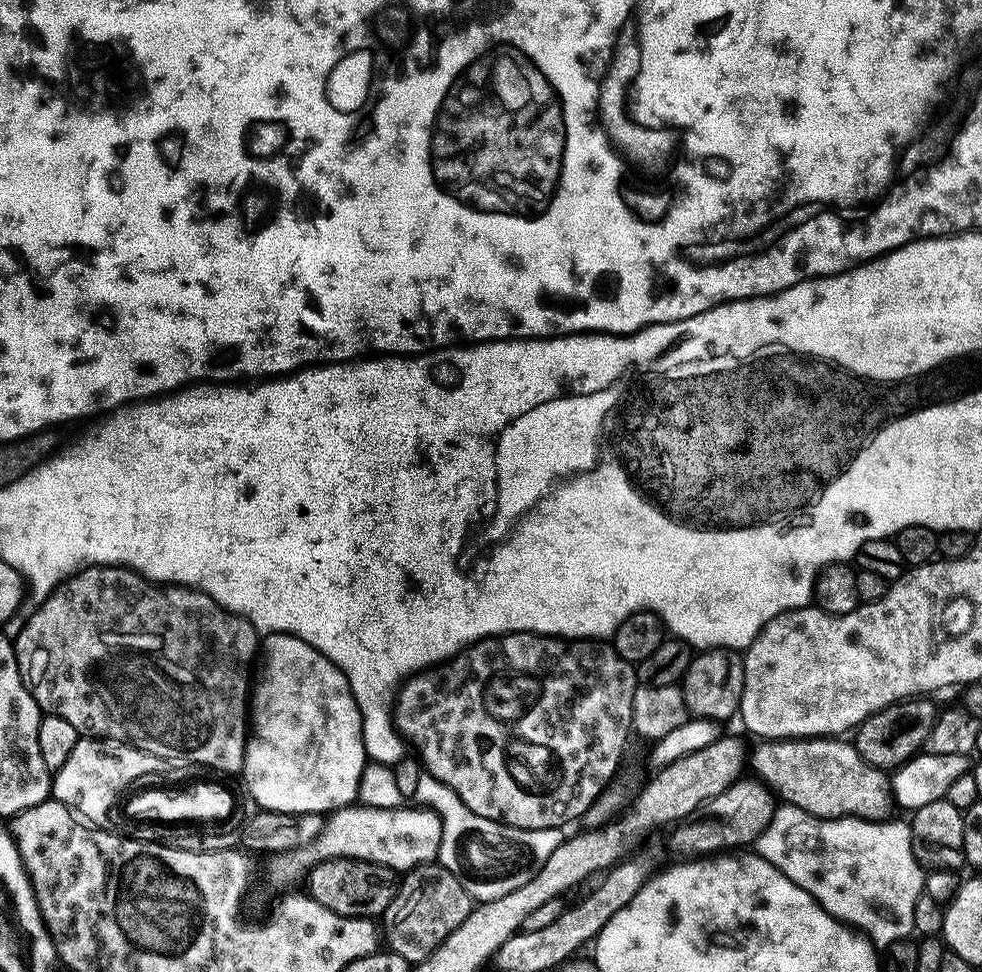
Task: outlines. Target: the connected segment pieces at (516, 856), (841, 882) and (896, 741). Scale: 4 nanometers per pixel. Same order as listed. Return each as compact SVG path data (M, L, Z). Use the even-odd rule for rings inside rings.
M448 794L445 797L444 805L439 805L438 808L442 820L442 842L438 863L460 879L473 901L483 902L502 898L502 894L510 894L510 890L518 890L518 886L522 886L532 876L533 869L528 868L528 863L532 863L532 866L544 864L546 858L550 858L550 854L554 854L554 850L558 850L558 846L566 839L564 828L539 828L538 830L515 828L474 814L474 810L470 810L454 795Z
M784 804L777 807L775 814L770 818L770 822L766 826L764 833L756 839L754 845L755 855L766 858L766 862L770 862L775 866L776 870L789 880L795 887L806 890L809 896L813 896L817 904L824 907L824 911L831 914L835 920L841 924L855 930L857 933L863 934L873 945L891 946L897 942L903 941L905 938L913 935L914 929L914 902L918 902L918 898L925 891L924 875L925 869L917 860L914 850L912 849L912 830L907 823L892 824L893 822L877 822L875 820L857 820L855 818L841 819L824 819L820 816L814 816L810 813L803 812L800 808L796 808L792 804Z
M909 698L883 708L872 716L867 716L855 729L854 747L866 763L881 770L895 770L912 759L927 745L928 735L936 724L938 708L928 698Z

